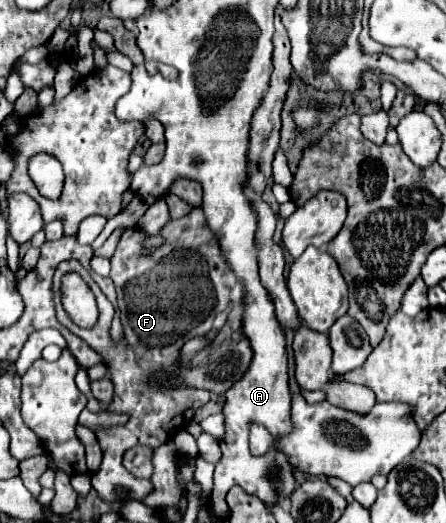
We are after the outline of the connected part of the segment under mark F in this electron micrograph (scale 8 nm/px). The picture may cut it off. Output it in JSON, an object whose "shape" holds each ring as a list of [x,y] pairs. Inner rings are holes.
{"shape":[[[194,208],[188,216],[180,220],[170,220],[162,236],[166,238],[160,250],[154,250],[146,256],[142,250],[142,234],[136,228],[128,228],[122,232],[118,248],[110,258],[112,270],[110,278],[116,284],[118,306],[122,312],[124,324],[124,340],[112,342],[108,336],[115,313],[111,302],[106,298],[99,286],[88,276],[80,262],[68,260],[62,262],[54,274],[54,302],[58,320],[76,336],[86,340],[94,350],[98,350],[106,358],[106,366],[110,370],[110,380],[114,384],[114,400],[106,406],[106,410],[116,414],[126,414],[128,422],[124,426],[110,426],[94,430],[98,444],[102,448],[102,464],[96,472],[92,472],[92,488],[98,496],[112,504],[124,500],[142,500],[152,492],[150,480],[134,478],[124,466],[122,456],[128,448],[134,446],[150,446],[158,448],[168,442],[174,434],[174,424],[188,422],[194,412],[210,400],[208,390],[192,388],[192,386],[166,386],[166,376],[176,374],[182,368],[180,350],[186,340],[192,336],[208,334],[212,328],[212,320],[230,306],[230,292],[236,284],[234,274],[230,274],[230,266],[222,262],[222,252],[218,252],[218,242],[210,228],[206,226],[206,218],[202,218],[202,210]],[[64,274],[80,274],[88,282],[93,291],[100,312],[98,322],[92,328],[76,326],[62,308],[62,276]],[[162,372],[162,384],[154,380],[156,374]],[[116,488],[126,488],[128,494],[120,496]]]}

